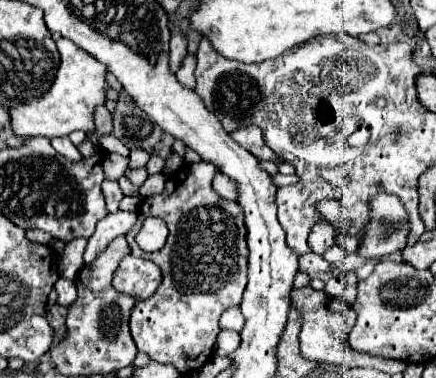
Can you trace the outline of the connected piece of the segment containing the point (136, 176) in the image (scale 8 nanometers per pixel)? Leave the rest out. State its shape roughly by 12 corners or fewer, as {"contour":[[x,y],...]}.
{"contour":[[127,168],[125,178],[137,188],[147,180],[147,168]]}

